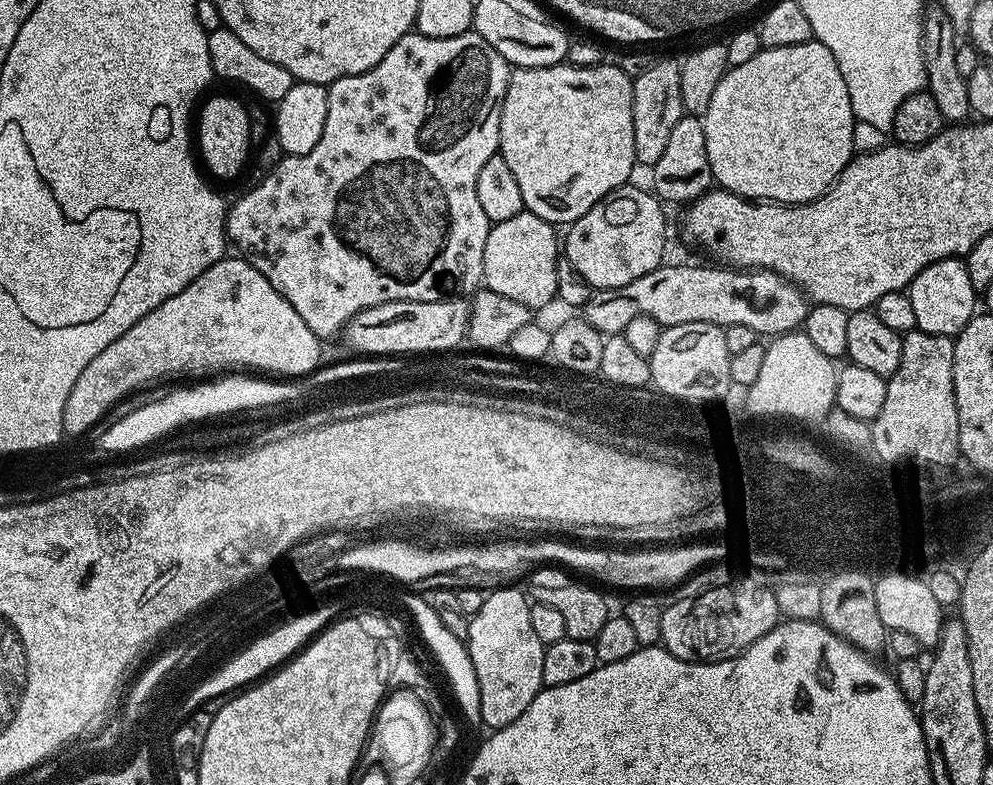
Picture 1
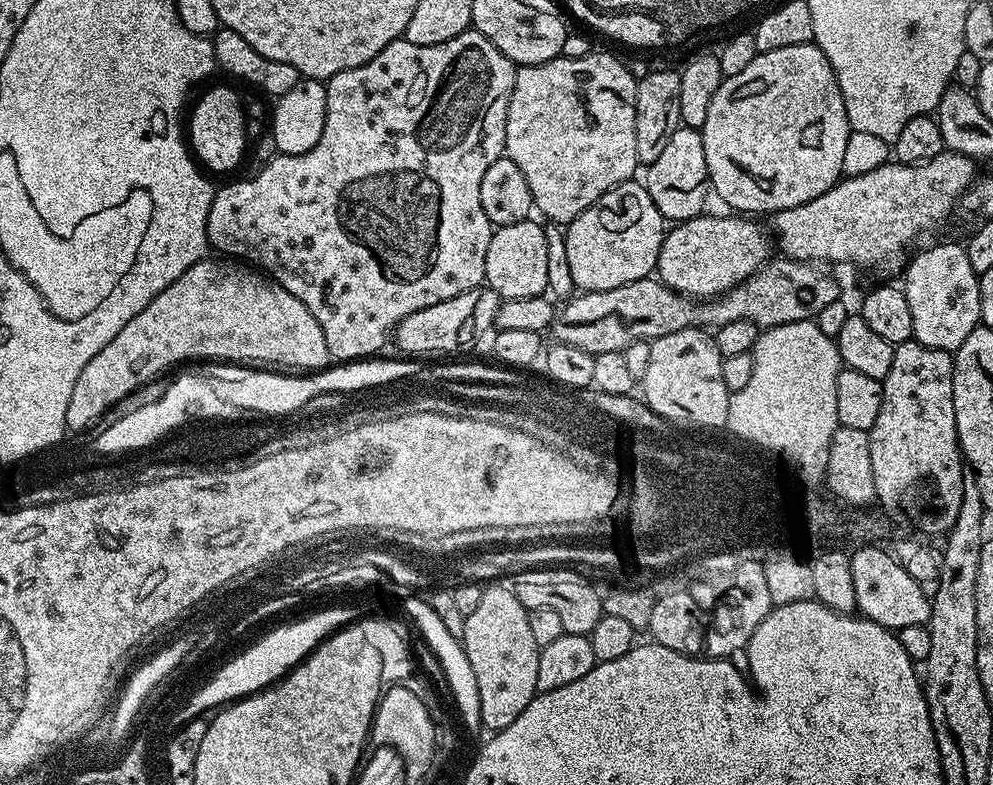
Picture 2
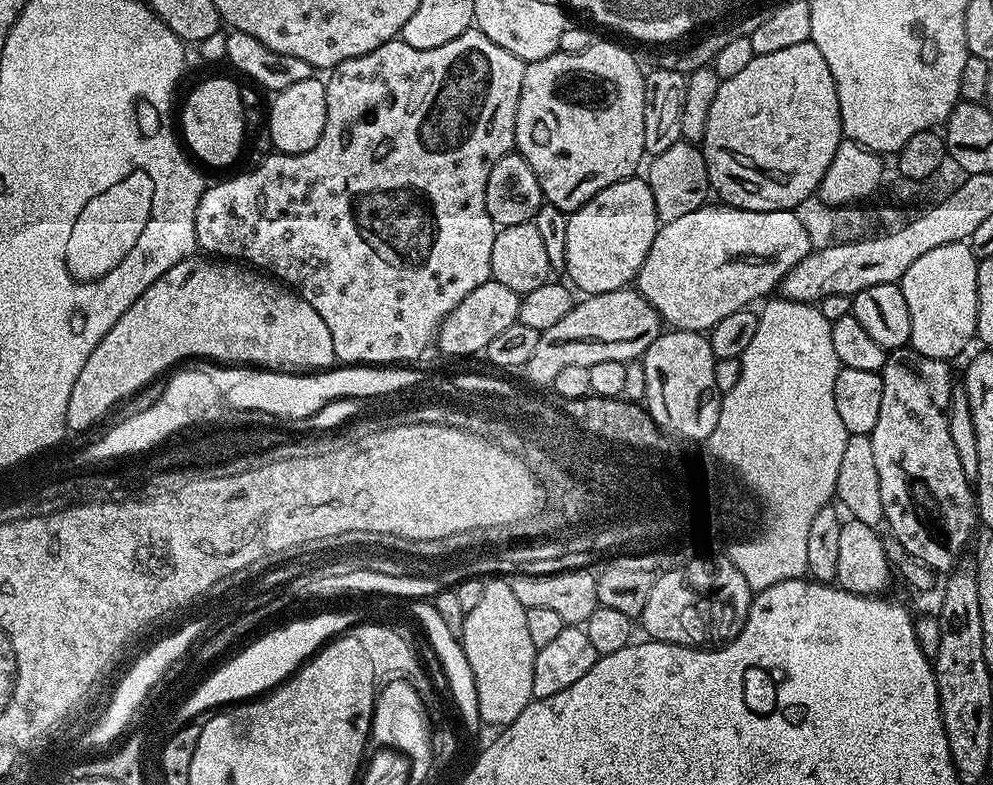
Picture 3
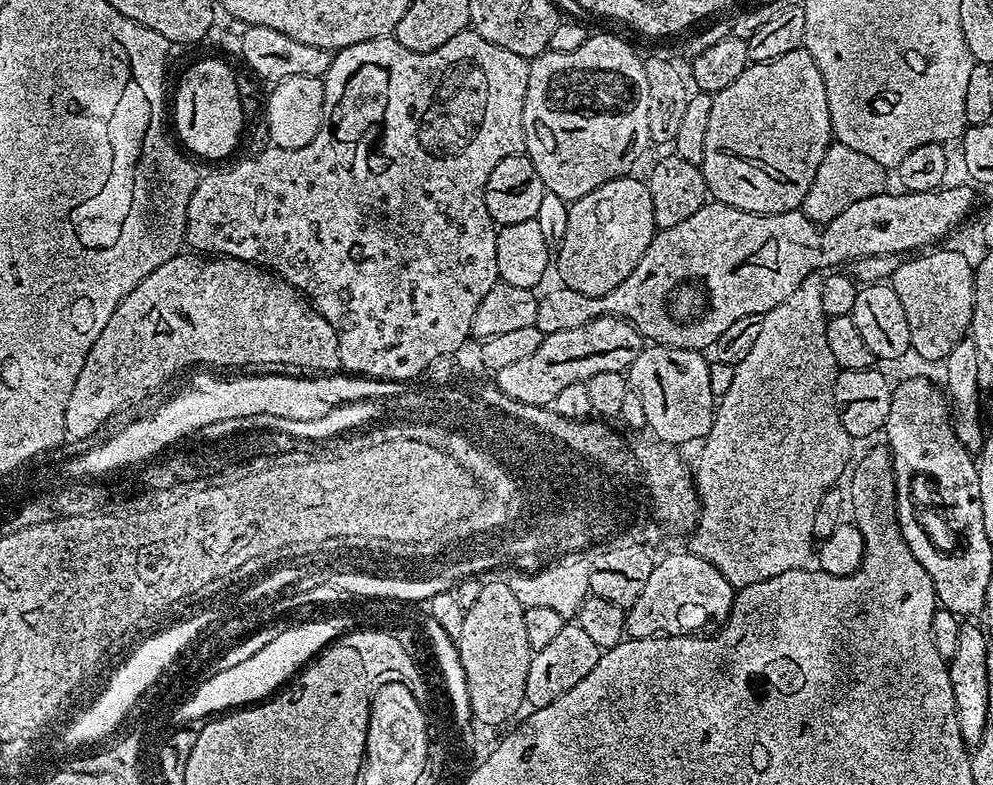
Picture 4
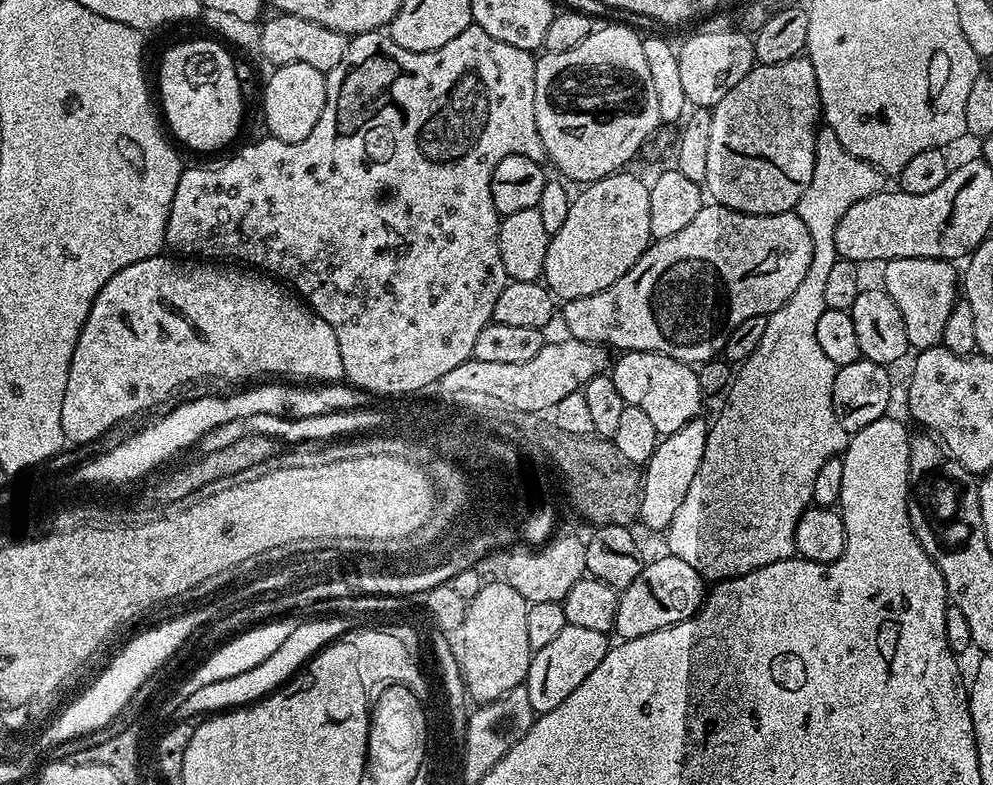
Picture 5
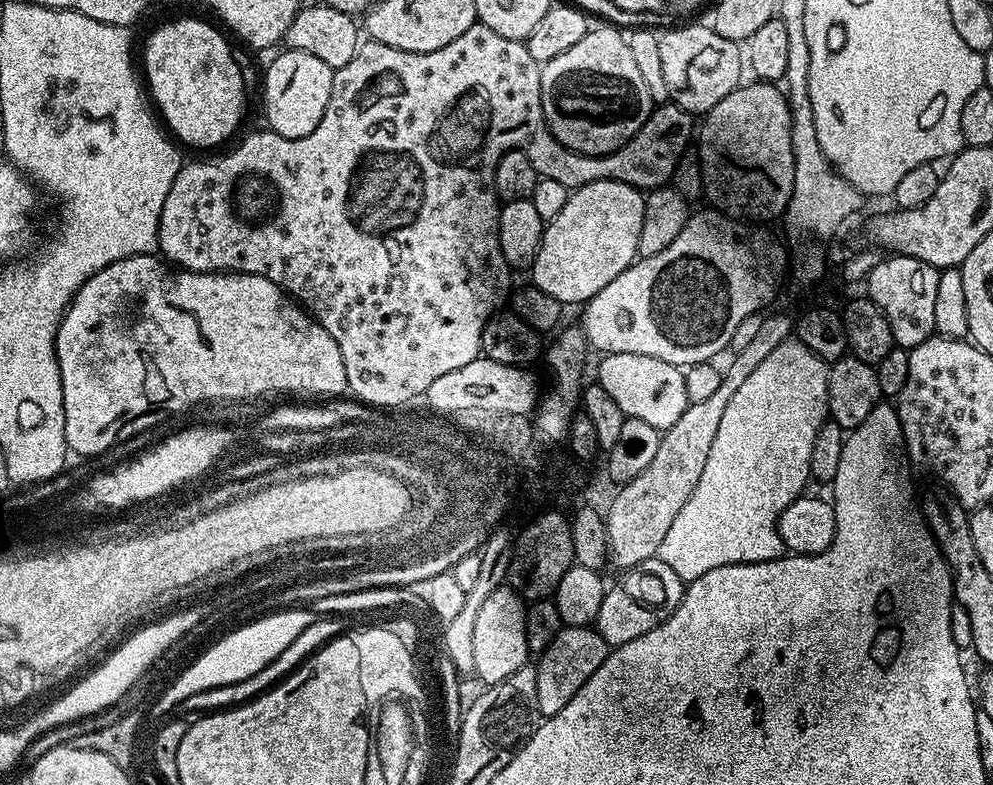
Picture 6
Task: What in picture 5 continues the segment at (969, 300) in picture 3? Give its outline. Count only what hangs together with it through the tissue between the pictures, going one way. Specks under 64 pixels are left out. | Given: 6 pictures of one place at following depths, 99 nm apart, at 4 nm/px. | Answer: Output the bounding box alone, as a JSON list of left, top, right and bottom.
[882,257,958,349]

